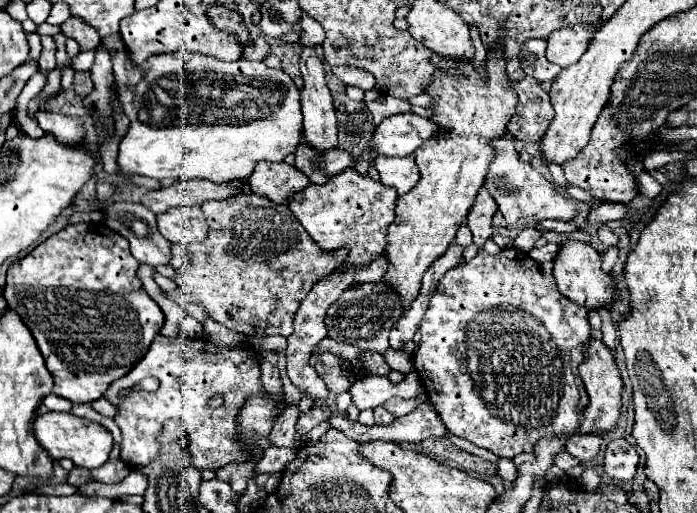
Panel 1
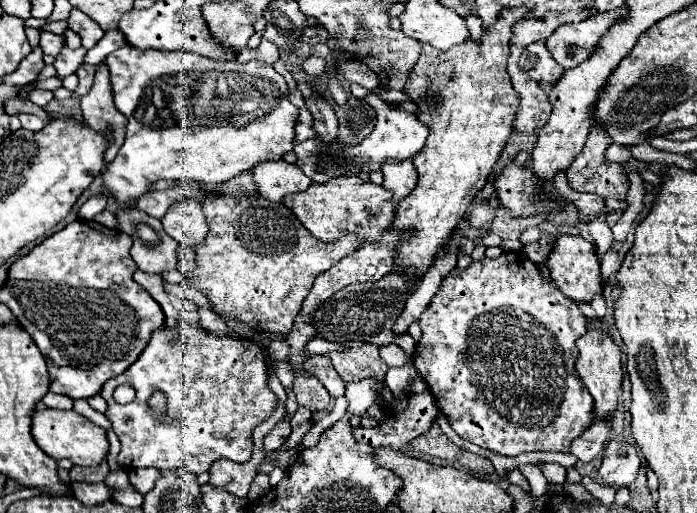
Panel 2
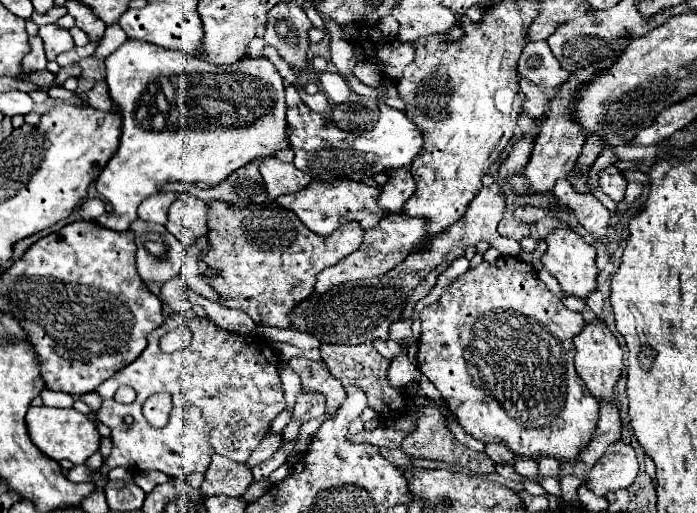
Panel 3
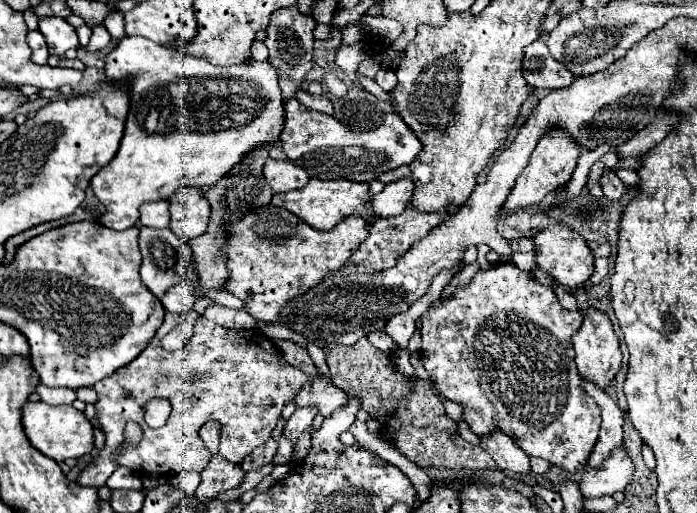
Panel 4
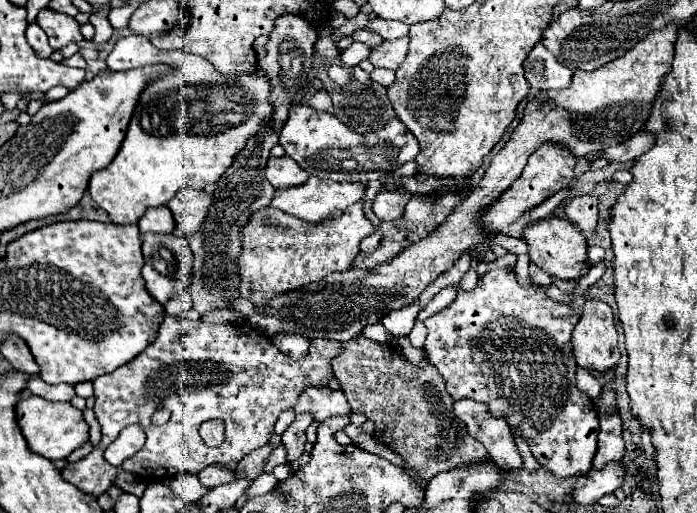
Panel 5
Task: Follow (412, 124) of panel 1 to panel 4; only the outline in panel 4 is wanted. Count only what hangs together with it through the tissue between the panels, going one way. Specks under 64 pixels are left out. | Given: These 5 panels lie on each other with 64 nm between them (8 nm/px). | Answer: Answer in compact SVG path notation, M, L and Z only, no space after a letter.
M296 98L286 102L286 124L282 130L282 148L286 156L304 168L312 178L318 180L356 180L356 182L368 182L378 178L382 172L394 170L398 166L408 166L416 154L422 150L420 140L400 120L398 112L384 114L384 122L370 130L370 132L352 132L344 128L344 124L336 122L334 116L320 114L314 110L308 110L302 106Z

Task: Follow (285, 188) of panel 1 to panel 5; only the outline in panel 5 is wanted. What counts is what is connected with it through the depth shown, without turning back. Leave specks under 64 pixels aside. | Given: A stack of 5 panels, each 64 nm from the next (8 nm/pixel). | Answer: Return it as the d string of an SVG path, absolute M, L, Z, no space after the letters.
M270 158L266 166L266 180L274 188L290 188L300 186L308 180L308 172L302 170L292 158Z

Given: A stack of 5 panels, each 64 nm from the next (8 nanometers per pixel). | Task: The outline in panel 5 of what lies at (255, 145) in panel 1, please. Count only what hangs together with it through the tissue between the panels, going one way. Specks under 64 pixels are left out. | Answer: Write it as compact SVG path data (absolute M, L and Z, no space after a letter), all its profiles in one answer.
M144 36L120 38L106 58L106 64L112 72L148 64L168 64L172 68L172 72L160 76L156 82L150 82L142 90L120 152L106 168L94 172L90 178L88 192L92 200L108 212L112 224L136 224L146 208L168 204L168 200L172 200L172 196L180 188L192 186L202 190L206 184L218 182L218 178L232 166L234 156L246 146L248 138L260 136L262 132L270 130L272 104L268 102L268 96L272 88L268 86L268 76L262 68L256 68L256 72L240 74L236 78L222 76L222 72L216 72L216 68L212 68L212 64L208 64L208 60L204 60L202 56L192 56L190 52L182 50L158 50Z

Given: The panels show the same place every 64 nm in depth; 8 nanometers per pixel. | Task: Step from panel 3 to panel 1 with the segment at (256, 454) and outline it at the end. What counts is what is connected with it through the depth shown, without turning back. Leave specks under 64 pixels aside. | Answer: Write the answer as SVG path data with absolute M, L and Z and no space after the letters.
M288 404L272 428L272 434L270 434L272 446L286 446L286 448L300 446L300 436L296 434L298 418L300 418L298 404Z

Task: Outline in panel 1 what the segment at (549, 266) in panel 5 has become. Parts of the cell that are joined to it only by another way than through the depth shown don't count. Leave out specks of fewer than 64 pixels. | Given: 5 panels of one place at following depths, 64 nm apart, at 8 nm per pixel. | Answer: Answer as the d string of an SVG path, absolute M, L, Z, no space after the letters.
M568 240L562 244L556 260L554 260L554 278L558 282L558 290L572 302L588 308L598 310L604 306L612 306L620 300L620 290L610 274L602 270L602 256L590 244Z

